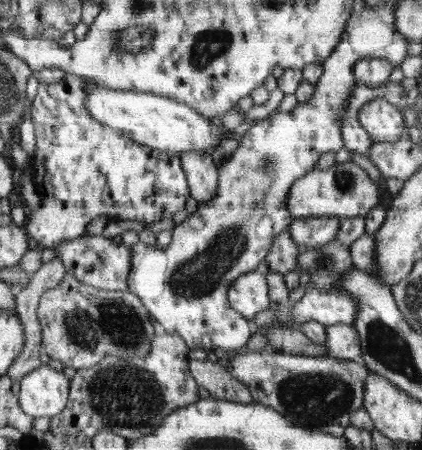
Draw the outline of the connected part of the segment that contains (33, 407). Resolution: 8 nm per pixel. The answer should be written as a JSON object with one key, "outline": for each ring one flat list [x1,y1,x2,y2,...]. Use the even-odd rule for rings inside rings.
{"outline":[[48,365,26,375,20,382,22,410,32,417,58,416,67,410,72,395,71,381]]}

